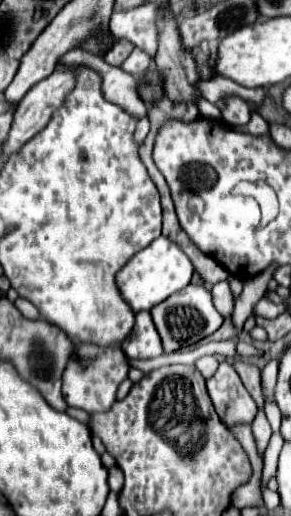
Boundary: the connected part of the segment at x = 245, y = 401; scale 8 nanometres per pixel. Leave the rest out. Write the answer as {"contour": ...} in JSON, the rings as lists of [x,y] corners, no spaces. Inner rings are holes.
{"contour":[[[222,362],[216,374],[208,380],[208,394],[220,420],[228,428],[238,422],[252,422],[258,412],[254,400],[242,386],[240,376],[230,362]]]}

